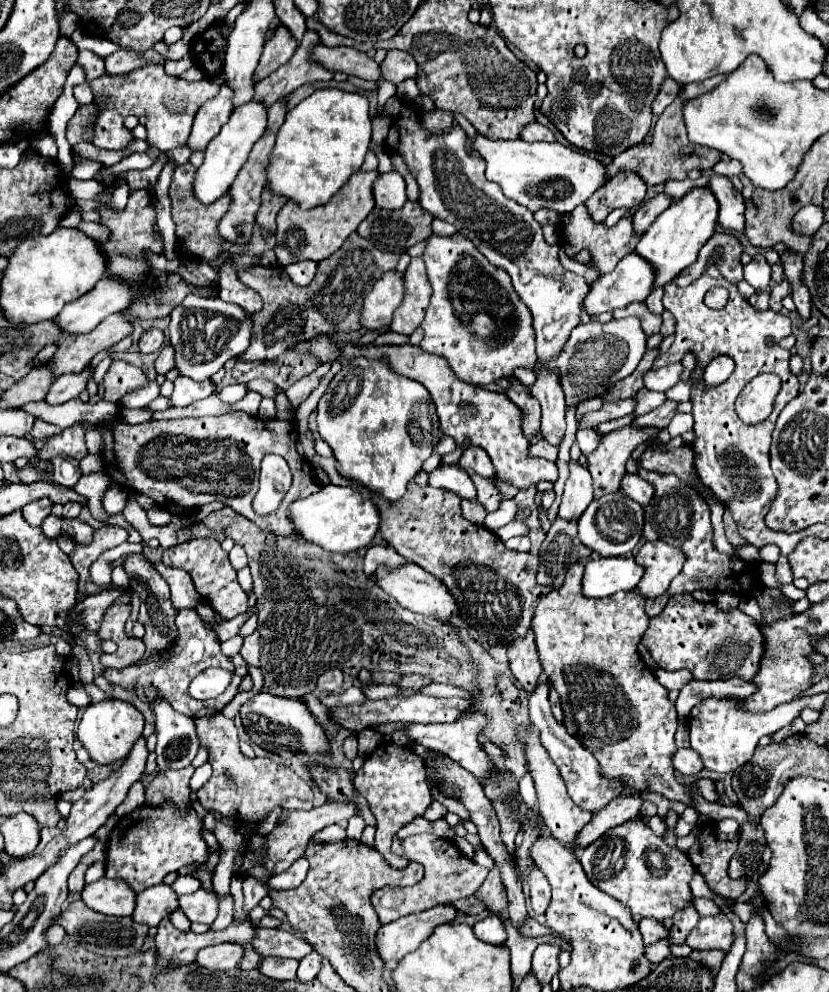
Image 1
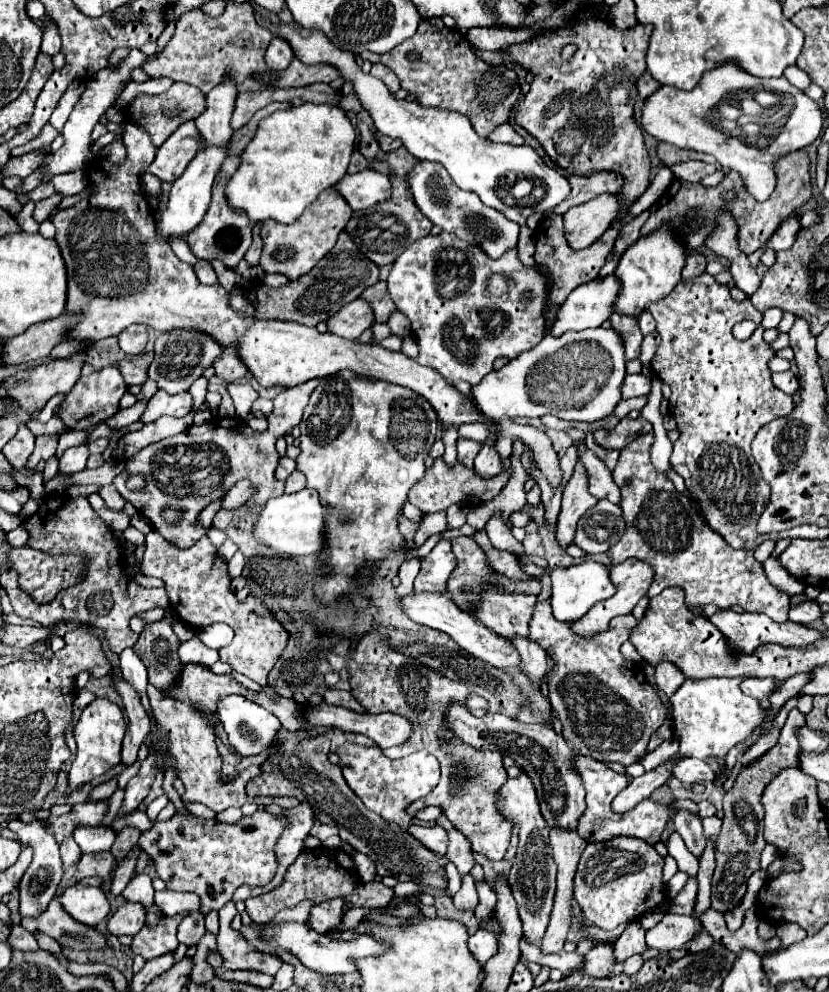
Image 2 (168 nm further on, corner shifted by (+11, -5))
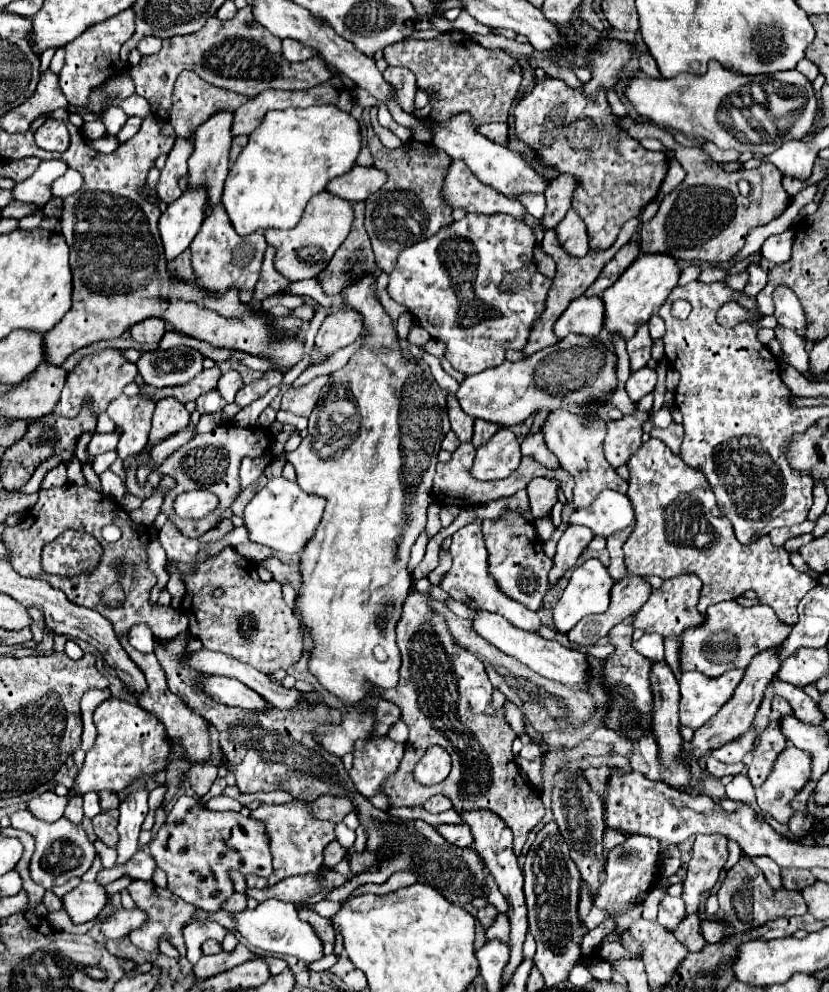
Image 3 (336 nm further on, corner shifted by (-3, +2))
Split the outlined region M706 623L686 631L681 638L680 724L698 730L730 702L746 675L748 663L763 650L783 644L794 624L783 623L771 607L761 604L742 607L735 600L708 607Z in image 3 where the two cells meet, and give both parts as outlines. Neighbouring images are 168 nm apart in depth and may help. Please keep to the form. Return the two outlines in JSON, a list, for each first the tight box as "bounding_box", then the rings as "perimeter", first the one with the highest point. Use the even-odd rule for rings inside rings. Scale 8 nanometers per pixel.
[{"bounding_box":[680,600,794,677],"perimeter":[[[735,600],[708,607],[706,623],[686,631],[681,638],[680,660],[682,672],[696,671],[710,677],[719,677],[726,670],[746,669],[763,650],[783,644],[793,631],[794,624],[783,623],[771,607],[761,604],[742,607]]]},{"bounding_box":[678,669,746,730],"perimeter":[[[746,669],[726,670],[726,673],[719,677],[710,677],[696,671],[682,672],[678,685],[680,688],[680,724],[698,730],[706,726],[709,719],[719,714],[719,710],[730,702],[735,689],[742,682]]]}]

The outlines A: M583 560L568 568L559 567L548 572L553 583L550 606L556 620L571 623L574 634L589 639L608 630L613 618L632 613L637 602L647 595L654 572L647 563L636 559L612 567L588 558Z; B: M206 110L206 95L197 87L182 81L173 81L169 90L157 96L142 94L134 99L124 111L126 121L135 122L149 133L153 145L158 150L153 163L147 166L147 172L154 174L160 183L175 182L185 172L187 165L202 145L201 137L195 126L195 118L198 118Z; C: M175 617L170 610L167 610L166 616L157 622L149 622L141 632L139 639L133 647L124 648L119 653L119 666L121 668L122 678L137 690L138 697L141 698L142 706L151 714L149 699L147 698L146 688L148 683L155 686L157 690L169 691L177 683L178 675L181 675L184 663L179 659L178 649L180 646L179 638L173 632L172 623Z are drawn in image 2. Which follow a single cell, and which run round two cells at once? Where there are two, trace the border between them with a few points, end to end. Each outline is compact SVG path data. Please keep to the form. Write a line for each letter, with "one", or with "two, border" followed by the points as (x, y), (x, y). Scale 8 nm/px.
A: two, border (610, 567), (608, 577), (615, 591), (571, 623)
B: two, border (194, 121), (185, 121), (157, 146)
C: two, border (132, 647), (147, 670), (148, 682)

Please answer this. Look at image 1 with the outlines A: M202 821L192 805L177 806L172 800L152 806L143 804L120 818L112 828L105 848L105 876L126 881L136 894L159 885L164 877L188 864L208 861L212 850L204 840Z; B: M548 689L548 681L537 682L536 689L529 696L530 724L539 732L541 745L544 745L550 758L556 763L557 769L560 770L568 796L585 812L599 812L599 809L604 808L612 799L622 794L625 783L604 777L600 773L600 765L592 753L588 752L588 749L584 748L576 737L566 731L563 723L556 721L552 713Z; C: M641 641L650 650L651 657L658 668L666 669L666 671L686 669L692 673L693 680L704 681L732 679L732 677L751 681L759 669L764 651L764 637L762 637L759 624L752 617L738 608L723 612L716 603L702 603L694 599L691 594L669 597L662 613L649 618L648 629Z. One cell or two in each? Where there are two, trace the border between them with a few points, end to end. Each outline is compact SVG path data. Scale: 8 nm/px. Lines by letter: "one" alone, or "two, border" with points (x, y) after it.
A: one
B: one
C: one

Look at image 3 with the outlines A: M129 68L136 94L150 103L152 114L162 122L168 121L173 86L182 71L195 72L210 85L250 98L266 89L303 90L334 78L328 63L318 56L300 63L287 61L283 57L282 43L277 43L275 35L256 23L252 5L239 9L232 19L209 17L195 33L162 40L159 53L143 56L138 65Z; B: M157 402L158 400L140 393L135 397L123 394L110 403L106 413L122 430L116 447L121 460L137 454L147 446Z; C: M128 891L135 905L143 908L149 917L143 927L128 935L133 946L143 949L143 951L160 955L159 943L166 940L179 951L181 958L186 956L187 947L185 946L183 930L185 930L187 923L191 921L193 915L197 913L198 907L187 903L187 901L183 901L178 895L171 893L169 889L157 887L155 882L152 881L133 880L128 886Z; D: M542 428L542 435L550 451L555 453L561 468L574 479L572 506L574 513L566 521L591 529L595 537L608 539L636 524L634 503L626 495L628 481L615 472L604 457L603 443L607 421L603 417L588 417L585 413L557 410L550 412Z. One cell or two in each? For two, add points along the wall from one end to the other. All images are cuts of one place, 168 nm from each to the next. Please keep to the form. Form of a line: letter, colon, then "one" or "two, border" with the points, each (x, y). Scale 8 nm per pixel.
A: one
B: one
C: one
D: two, border (625, 494), (618, 490), (604, 489), (587, 506), (576, 510)

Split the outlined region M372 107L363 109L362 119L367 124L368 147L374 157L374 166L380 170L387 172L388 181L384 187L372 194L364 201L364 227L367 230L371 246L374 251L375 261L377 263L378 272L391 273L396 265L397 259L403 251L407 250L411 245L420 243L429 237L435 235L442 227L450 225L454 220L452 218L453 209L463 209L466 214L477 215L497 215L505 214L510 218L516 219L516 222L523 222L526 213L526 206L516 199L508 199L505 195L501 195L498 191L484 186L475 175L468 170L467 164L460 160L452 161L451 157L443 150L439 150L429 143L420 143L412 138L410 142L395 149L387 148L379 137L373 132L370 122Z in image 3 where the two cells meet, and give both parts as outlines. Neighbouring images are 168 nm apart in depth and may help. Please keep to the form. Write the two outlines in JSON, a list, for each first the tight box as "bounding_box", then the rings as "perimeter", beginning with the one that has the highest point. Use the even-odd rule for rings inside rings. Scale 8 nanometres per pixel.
[{"bounding_box":[362,107,454,274],"perimeter":[[[365,107],[362,114],[362,119],[367,124],[368,147],[374,157],[374,166],[387,172],[388,181],[382,189],[364,201],[364,227],[374,251],[378,272],[389,274],[403,251],[435,235],[442,227],[454,221],[451,207],[440,198],[444,171],[452,159],[438,147],[412,138],[410,142],[395,149],[385,147],[373,132],[371,109],[372,107]]]},{"bounding_box":[440,160,526,222],"perimeter":[[[460,160],[452,161],[449,167],[444,171],[443,188],[440,188],[440,198],[444,199],[445,204],[453,209],[463,209],[466,214],[477,215],[497,215],[505,214],[510,218],[516,219],[516,222],[523,222],[526,213],[526,206],[516,199],[508,199],[505,195],[501,195],[498,191],[484,186],[475,175],[468,170],[467,164]]]}]

